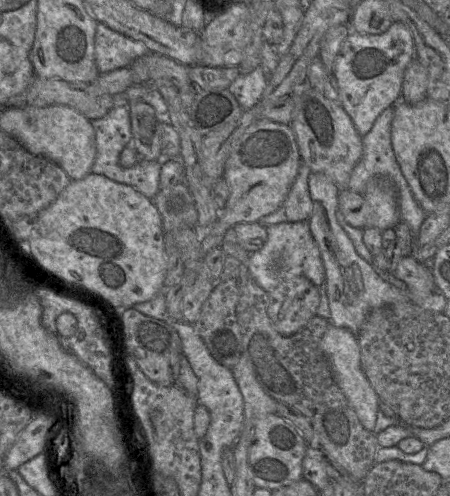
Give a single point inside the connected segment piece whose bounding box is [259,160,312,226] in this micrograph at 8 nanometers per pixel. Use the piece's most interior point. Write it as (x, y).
(297, 206)

